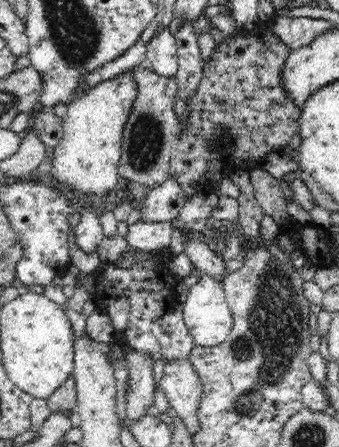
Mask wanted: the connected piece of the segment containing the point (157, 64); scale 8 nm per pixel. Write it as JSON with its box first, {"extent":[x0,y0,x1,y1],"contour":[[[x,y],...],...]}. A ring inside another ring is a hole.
{"extent":[145,27,178,76],"contour":[[[161,27],[151,36],[146,47],[145,63],[161,76],[175,76],[178,70],[178,47],[171,27]]]}

